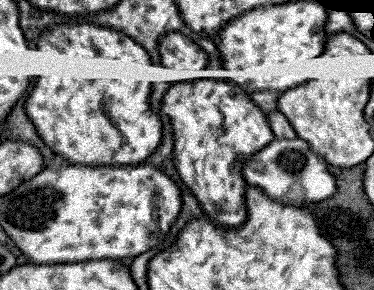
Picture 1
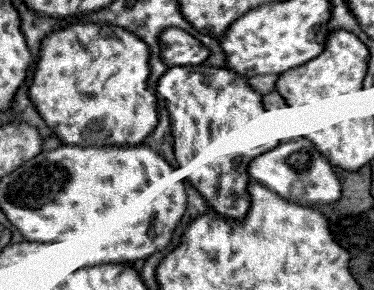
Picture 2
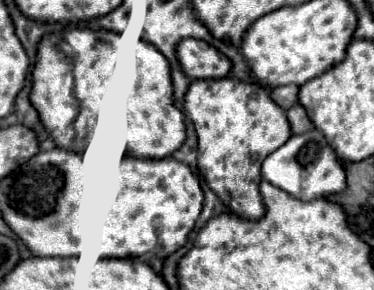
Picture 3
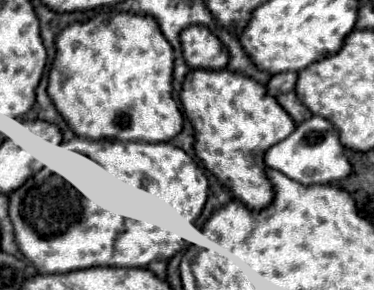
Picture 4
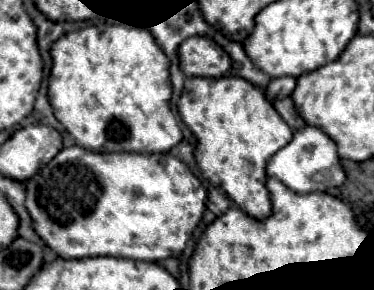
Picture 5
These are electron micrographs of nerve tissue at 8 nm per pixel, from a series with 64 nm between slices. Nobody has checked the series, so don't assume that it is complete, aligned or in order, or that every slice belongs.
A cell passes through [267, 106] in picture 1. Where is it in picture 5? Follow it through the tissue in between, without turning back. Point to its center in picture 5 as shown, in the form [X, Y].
[280, 88]

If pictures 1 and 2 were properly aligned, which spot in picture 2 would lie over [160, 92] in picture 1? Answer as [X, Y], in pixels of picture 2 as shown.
[154, 74]

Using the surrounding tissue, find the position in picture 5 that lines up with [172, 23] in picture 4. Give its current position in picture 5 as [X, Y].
[163, 37]

